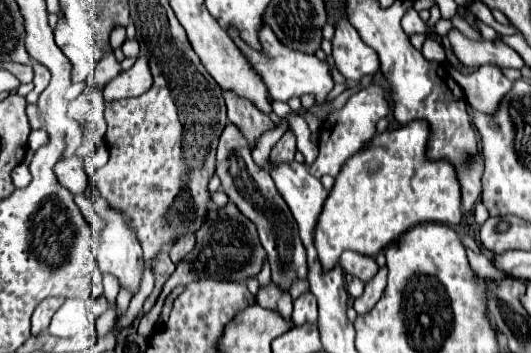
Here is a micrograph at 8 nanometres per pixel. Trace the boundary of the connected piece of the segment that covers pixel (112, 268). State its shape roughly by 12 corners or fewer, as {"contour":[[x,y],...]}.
{"contour":[[101,195],[105,219],[97,249],[99,269],[135,295],[145,271],[143,249],[125,217]]}

